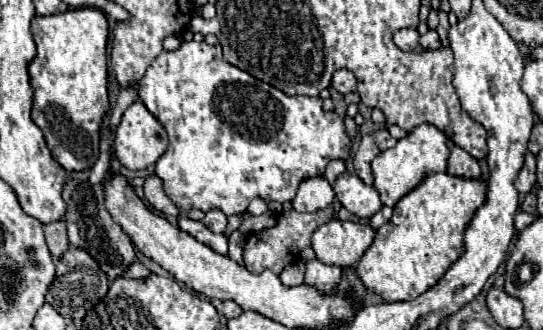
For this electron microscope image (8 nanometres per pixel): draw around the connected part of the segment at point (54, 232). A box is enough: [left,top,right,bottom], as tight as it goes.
[43,220,69,258]

